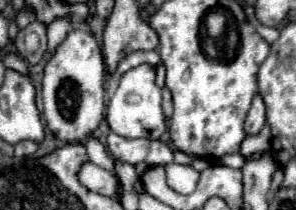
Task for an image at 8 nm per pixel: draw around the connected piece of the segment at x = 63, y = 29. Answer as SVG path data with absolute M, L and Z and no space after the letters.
M59 18L55 22L51 22L47 26L47 38L49 38L49 48L47 52L53 54L55 48L65 40L65 36L69 34L69 20L67 18Z

